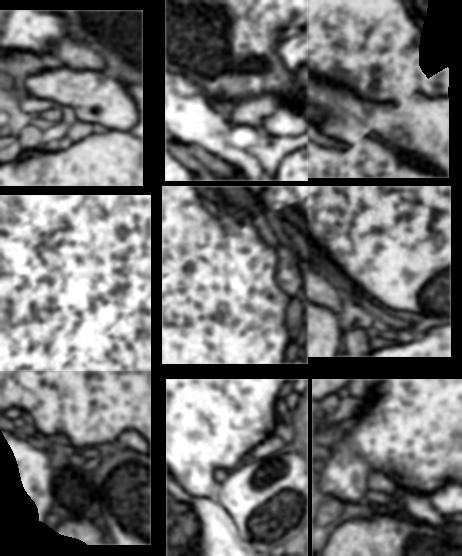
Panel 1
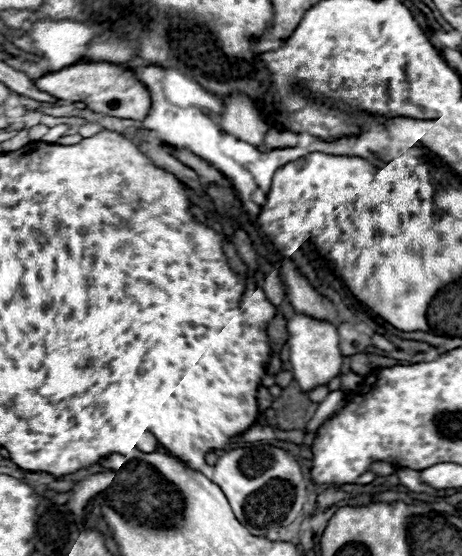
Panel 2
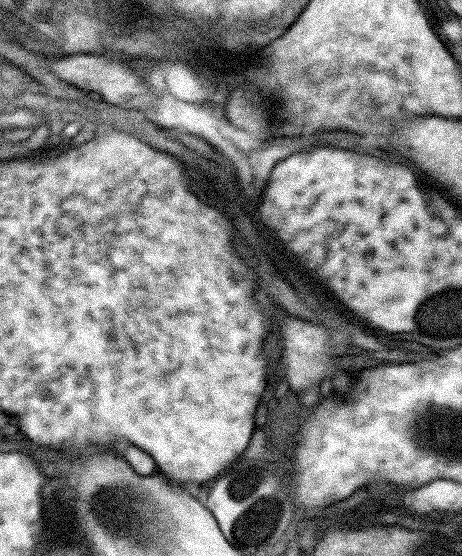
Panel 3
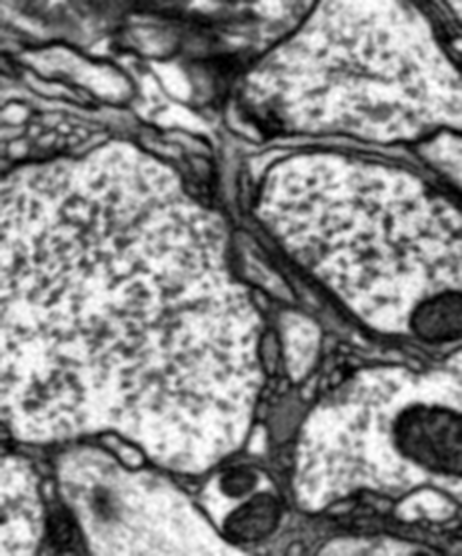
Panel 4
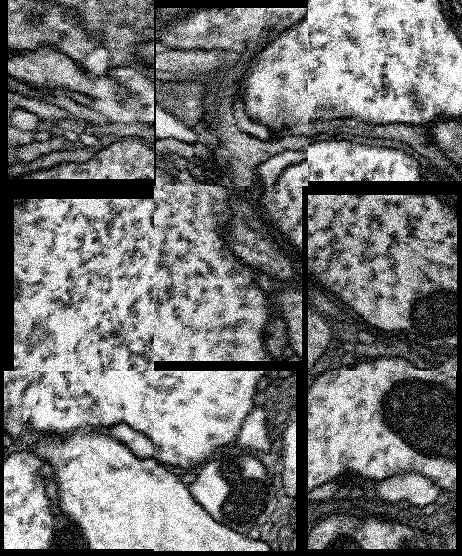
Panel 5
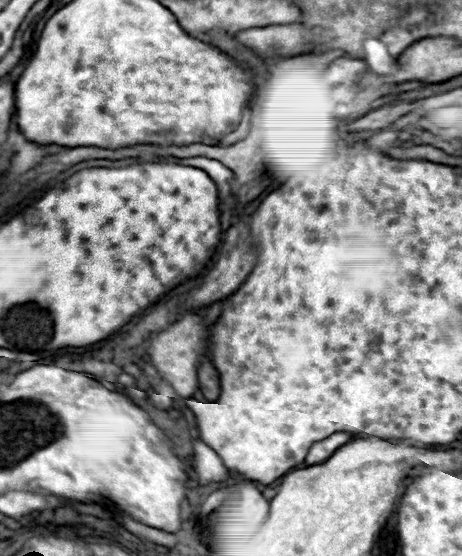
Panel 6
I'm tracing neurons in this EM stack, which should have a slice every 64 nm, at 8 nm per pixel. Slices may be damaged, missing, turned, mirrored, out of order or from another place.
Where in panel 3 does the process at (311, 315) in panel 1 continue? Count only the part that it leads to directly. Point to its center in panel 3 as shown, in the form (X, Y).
(305, 345)

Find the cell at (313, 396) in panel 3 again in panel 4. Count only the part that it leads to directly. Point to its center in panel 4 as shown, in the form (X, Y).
(310, 391)

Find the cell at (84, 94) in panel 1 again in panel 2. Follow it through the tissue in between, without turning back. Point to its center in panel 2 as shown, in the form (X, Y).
(110, 91)

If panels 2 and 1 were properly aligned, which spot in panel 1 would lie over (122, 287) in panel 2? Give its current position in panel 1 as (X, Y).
(125, 293)

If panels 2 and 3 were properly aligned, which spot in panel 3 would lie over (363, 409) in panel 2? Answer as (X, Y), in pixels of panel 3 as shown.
(357, 415)

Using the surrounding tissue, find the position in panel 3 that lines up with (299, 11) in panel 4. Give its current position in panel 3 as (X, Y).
(294, 5)

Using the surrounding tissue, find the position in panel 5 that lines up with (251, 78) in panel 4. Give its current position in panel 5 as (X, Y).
(261, 73)

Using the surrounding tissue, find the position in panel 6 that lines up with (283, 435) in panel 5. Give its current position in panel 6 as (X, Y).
(176, 469)

